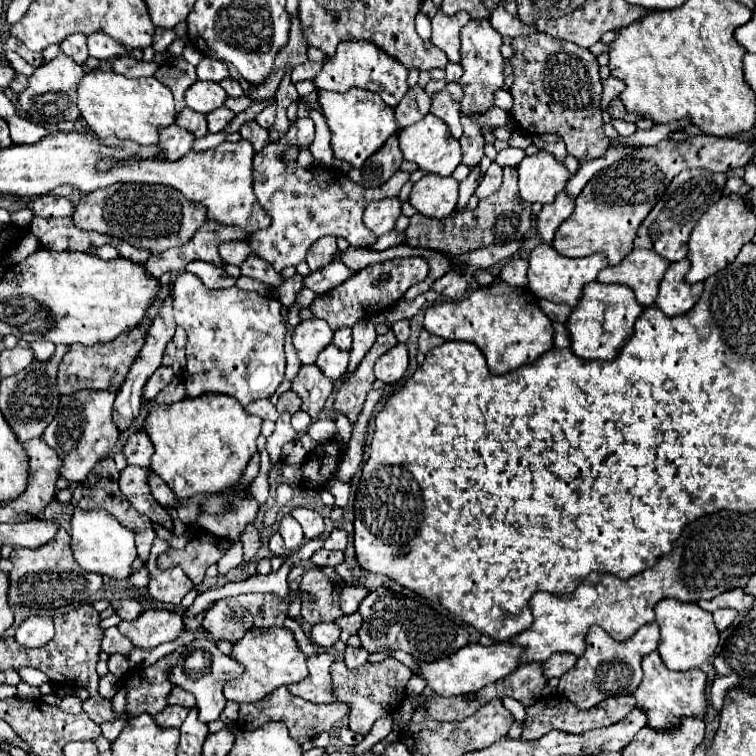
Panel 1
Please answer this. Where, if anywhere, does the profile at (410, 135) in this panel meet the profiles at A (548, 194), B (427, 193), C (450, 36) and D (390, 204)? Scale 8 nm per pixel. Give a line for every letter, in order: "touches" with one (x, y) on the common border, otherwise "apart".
A: apart
B: touches (438, 175)
C: apart
D: apart

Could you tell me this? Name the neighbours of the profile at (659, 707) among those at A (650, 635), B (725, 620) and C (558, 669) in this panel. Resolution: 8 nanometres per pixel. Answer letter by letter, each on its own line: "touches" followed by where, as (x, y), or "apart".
A: touches (642, 669)
B: apart
C: apart

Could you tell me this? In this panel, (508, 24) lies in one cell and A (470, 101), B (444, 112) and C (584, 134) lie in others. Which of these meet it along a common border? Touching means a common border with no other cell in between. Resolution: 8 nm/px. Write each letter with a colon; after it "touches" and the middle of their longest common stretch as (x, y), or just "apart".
A: touches (494, 28)
B: apart
C: touches (525, 34)

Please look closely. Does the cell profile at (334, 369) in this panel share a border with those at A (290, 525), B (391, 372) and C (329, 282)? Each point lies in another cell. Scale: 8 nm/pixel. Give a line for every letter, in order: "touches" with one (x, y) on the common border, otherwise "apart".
A: apart
B: apart
C: apart

